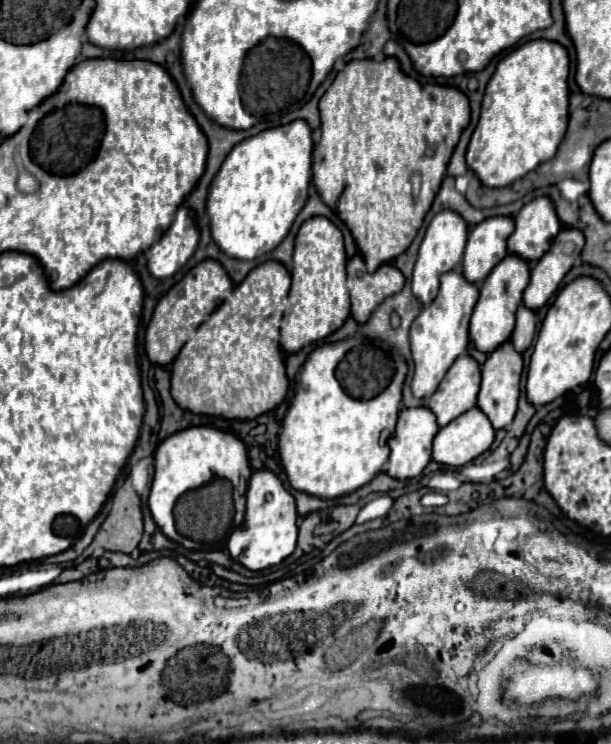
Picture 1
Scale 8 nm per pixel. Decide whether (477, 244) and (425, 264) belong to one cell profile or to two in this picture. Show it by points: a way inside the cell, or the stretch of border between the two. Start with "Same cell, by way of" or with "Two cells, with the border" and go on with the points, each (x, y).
Two cells, with the border (459, 268), (461, 262), (463, 261), (464, 251), (466, 248), (470, 227)

